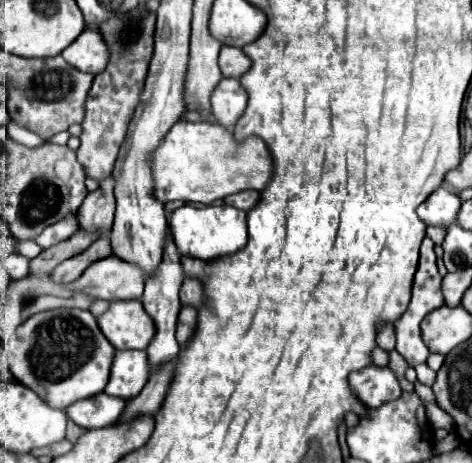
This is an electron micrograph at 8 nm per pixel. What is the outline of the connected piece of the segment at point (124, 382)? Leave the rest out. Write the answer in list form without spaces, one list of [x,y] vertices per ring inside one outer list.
[[[128,349],[116,351],[110,381],[104,393],[112,397],[132,399],[142,391],[148,377],[150,371],[148,371],[148,359],[144,351],[128,351]]]

